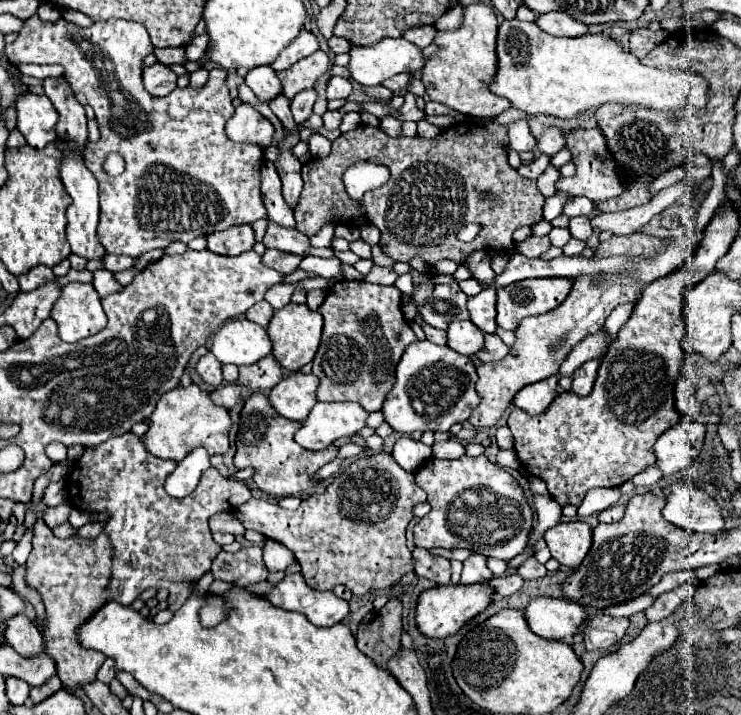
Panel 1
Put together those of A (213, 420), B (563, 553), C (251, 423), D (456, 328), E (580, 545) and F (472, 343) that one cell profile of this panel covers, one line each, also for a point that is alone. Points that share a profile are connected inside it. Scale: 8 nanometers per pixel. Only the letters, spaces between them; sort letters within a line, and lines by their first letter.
A
B E
C
D F

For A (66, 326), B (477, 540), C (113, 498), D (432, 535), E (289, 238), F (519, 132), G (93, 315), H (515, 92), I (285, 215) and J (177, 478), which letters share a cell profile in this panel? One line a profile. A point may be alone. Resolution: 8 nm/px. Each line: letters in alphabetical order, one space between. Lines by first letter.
A G
B D
C
E
F
H
I
J

